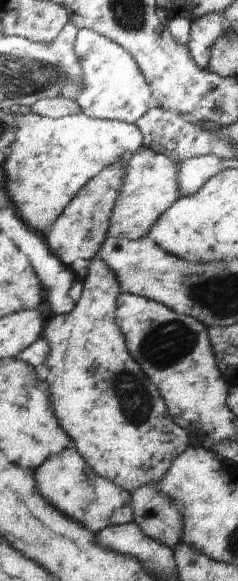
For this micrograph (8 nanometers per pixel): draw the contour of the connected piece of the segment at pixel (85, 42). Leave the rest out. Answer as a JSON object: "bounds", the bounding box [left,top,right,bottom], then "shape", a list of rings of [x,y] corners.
{"bounds":[74,29,149,123],"shape":[[[78,29],[74,53],[79,61],[84,87],[74,100],[80,112],[94,119],[109,119],[124,123],[134,122],[147,112],[149,87],[133,57],[116,42],[91,29]]]}

